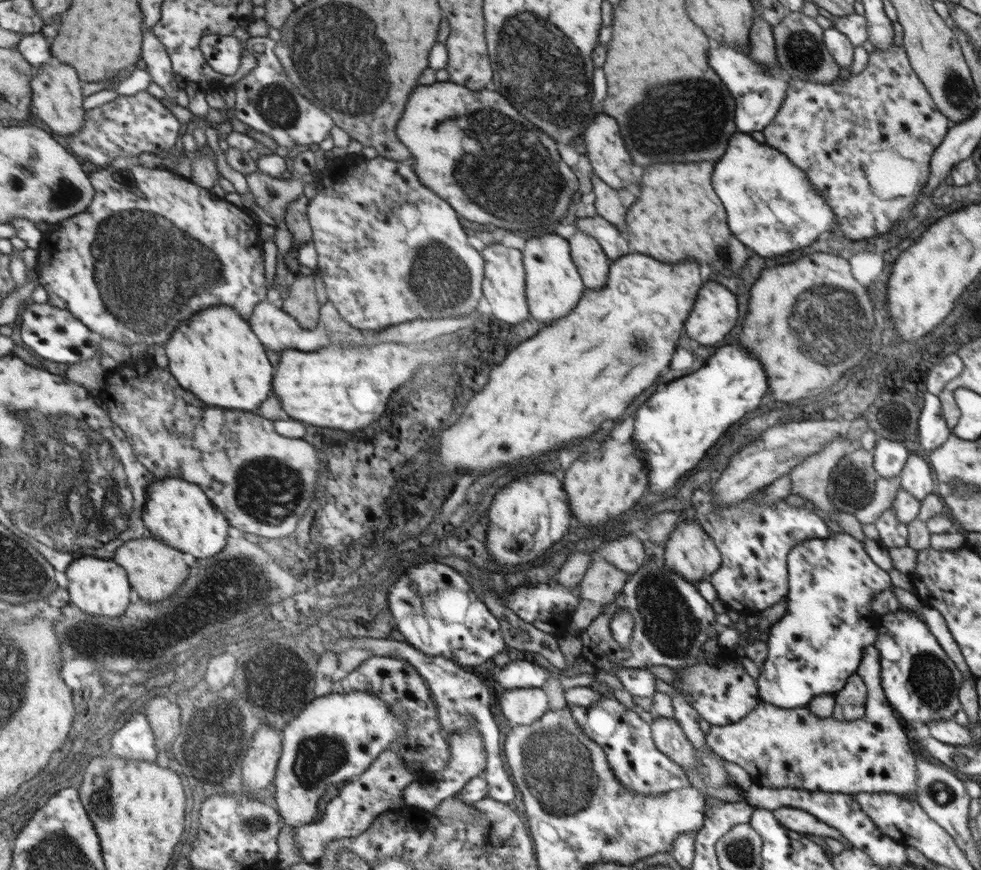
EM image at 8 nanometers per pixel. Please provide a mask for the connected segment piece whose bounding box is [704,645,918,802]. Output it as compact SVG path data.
M873 645L863 648L856 673L866 689L864 713L857 720L837 720L831 716L819 718L807 706L790 709L779 708L769 703L759 702L745 718L737 723L725 726L710 725L704 740L718 757L727 763L740 766L747 772L753 783L767 788L796 788L823 792L842 792L857 794L865 792L871 795L889 794L917 800L917 762L913 768L913 754L909 750L903 728L893 716L890 703L879 686L879 663L881 656Z

